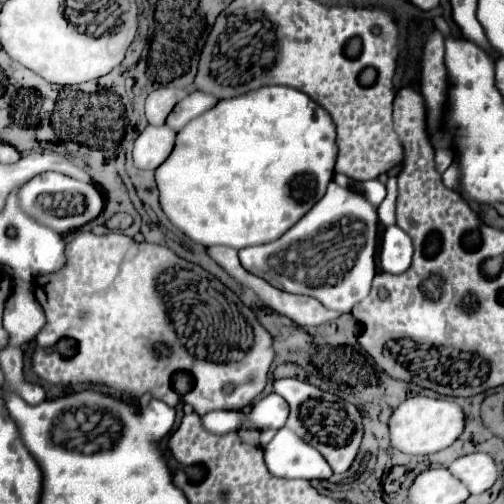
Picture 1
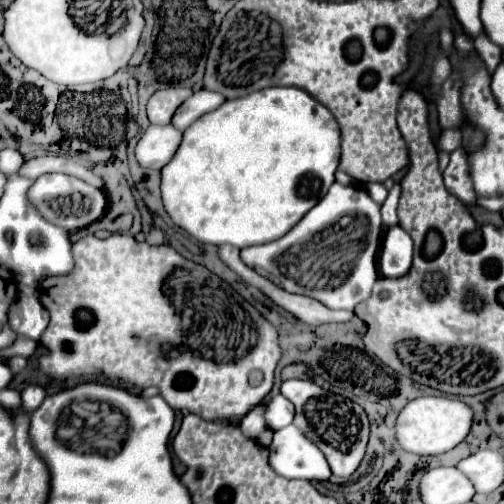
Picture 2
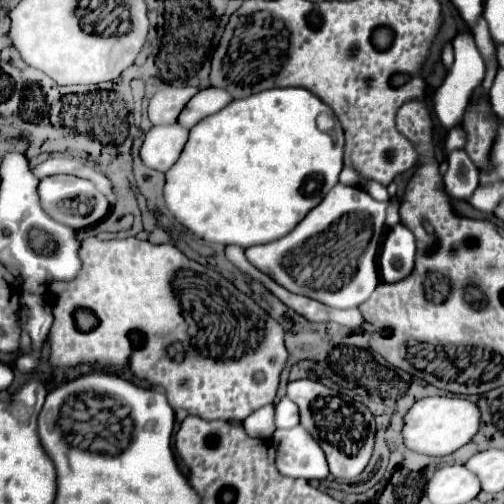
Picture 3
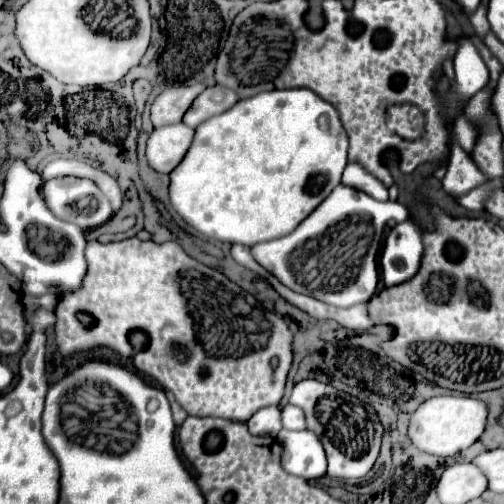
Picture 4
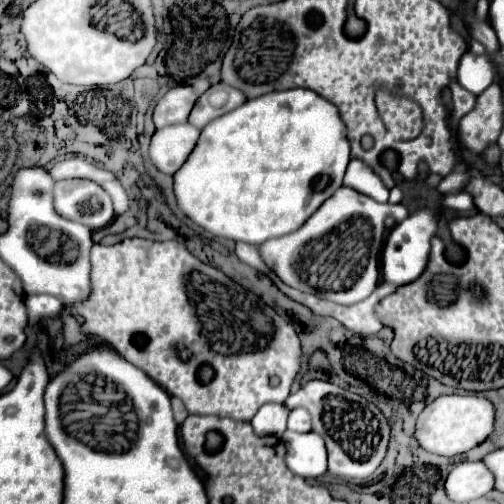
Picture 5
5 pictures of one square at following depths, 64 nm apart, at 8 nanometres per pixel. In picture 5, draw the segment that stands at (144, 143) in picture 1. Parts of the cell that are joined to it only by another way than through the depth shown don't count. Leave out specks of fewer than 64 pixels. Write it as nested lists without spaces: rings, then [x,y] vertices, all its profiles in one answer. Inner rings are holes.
[[[176,124],[156,130],[150,142],[150,158],[154,166],[164,174],[176,174],[192,154],[198,136],[200,128],[192,124]]]

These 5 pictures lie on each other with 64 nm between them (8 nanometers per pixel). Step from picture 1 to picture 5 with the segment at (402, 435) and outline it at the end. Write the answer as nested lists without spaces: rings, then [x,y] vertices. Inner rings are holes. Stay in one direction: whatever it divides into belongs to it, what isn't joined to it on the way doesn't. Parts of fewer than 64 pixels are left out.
[[[474,394],[440,396],[432,404],[428,404],[424,412],[418,416],[414,436],[420,442],[420,446],[432,454],[456,456],[476,448],[494,432],[494,416],[496,416],[494,404],[486,398]]]

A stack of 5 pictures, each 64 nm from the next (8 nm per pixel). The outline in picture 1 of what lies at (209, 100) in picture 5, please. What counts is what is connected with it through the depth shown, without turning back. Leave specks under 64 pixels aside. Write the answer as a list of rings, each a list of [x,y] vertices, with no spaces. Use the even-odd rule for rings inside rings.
[[[192,92],[190,96],[186,96],[184,100],[180,100],[180,104],[176,104],[176,108],[172,110],[172,116],[168,116],[166,124],[172,130],[182,130],[190,120],[194,120],[196,116],[204,114],[206,110],[214,108],[218,104],[218,98],[206,92]]]

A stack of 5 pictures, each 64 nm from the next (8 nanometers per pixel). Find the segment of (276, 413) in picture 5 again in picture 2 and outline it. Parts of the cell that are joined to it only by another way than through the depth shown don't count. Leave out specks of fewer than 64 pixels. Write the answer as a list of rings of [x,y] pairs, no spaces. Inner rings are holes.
[[[256,406],[248,416],[244,416],[244,420],[240,422],[240,428],[248,438],[256,438],[260,432],[268,430],[268,424],[264,420],[264,410]]]

